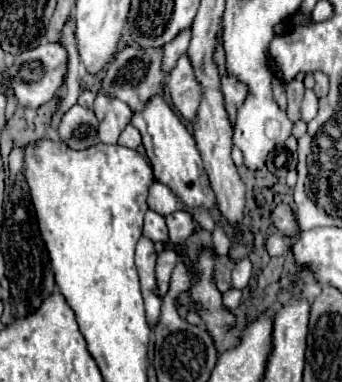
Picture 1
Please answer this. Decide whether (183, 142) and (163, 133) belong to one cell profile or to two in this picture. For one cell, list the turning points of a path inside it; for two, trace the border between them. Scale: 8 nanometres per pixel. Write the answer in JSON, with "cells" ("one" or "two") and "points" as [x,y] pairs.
{"cells":"one","points":[[168,140]]}

